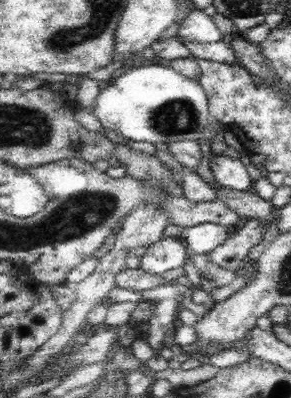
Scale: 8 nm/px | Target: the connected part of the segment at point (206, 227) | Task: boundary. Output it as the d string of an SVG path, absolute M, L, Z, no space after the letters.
M204 222L197 226L184 228L179 239L185 242L193 256L208 255L215 248L221 246L229 238L231 230L212 222Z

